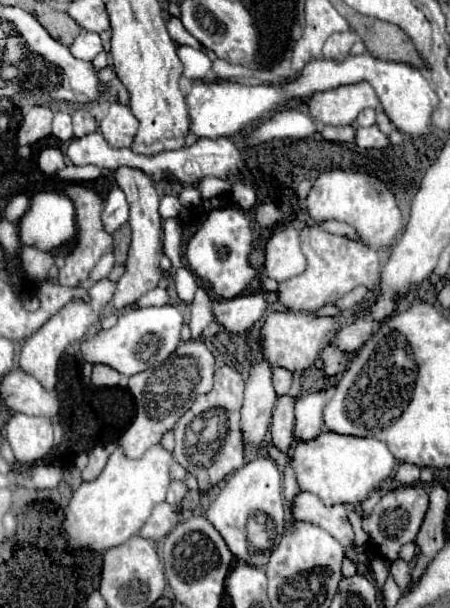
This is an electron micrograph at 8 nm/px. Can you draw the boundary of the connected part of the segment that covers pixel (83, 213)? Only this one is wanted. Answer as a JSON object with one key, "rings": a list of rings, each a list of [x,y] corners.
{"rings":[[[72,183],[72,185],[64,187],[64,195],[68,195],[68,197],[74,201],[74,205],[76,205],[76,229],[78,229],[76,239],[78,239],[78,243],[76,243],[76,247],[66,255],[66,265],[60,269],[60,275],[58,275],[58,277],[60,277],[60,285],[64,285],[64,287],[74,287],[74,285],[80,283],[80,275],[84,275],[84,277],[90,275],[90,271],[94,269],[94,265],[100,261],[100,257],[102,257],[104,253],[114,251],[114,237],[112,237],[112,233],[108,233],[108,231],[104,229],[104,223],[102,223],[104,199],[102,199],[96,191],[84,187],[84,185]]]}

